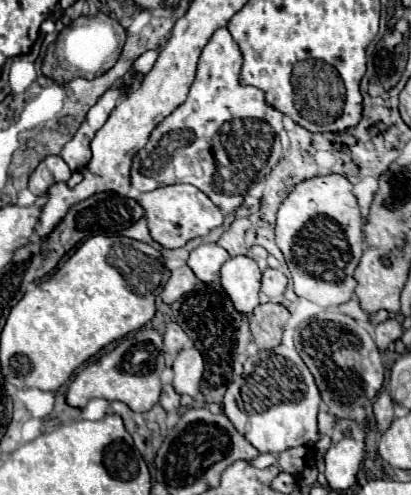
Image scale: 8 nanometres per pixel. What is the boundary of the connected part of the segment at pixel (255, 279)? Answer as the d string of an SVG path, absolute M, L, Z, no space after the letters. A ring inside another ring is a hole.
M247 255L227 259L221 267L221 285L231 297L235 309L243 315L251 315L259 305L261 289L261 269L257 261Z

